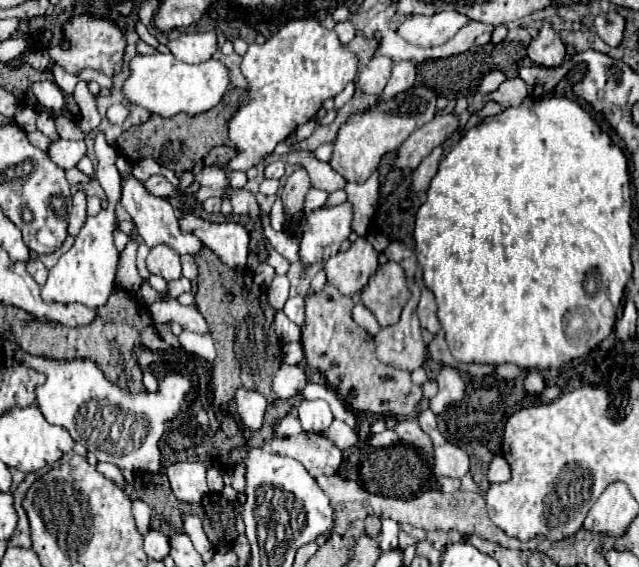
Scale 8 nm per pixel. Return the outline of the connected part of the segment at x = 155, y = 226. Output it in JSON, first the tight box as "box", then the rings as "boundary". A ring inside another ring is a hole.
{"box":[116,155,202,255],"boundary":[[[119,155],[116,161],[116,167],[118,167],[118,173],[122,177],[122,197],[120,197],[120,203],[122,207],[130,213],[132,221],[136,223],[136,231],[138,235],[142,237],[142,241],[148,245],[148,247],[154,247],[154,245],[160,245],[160,243],[166,243],[170,245],[178,255],[184,255],[184,253],[190,253],[190,255],[196,255],[202,247],[200,239],[194,237],[192,233],[184,233],[178,229],[178,221],[176,221],[176,211],[174,207],[162,199],[162,197],[154,197],[152,193],[146,193],[146,187],[142,185],[142,181],[138,181],[134,175],[132,175],[132,163],[124,157]]]}

